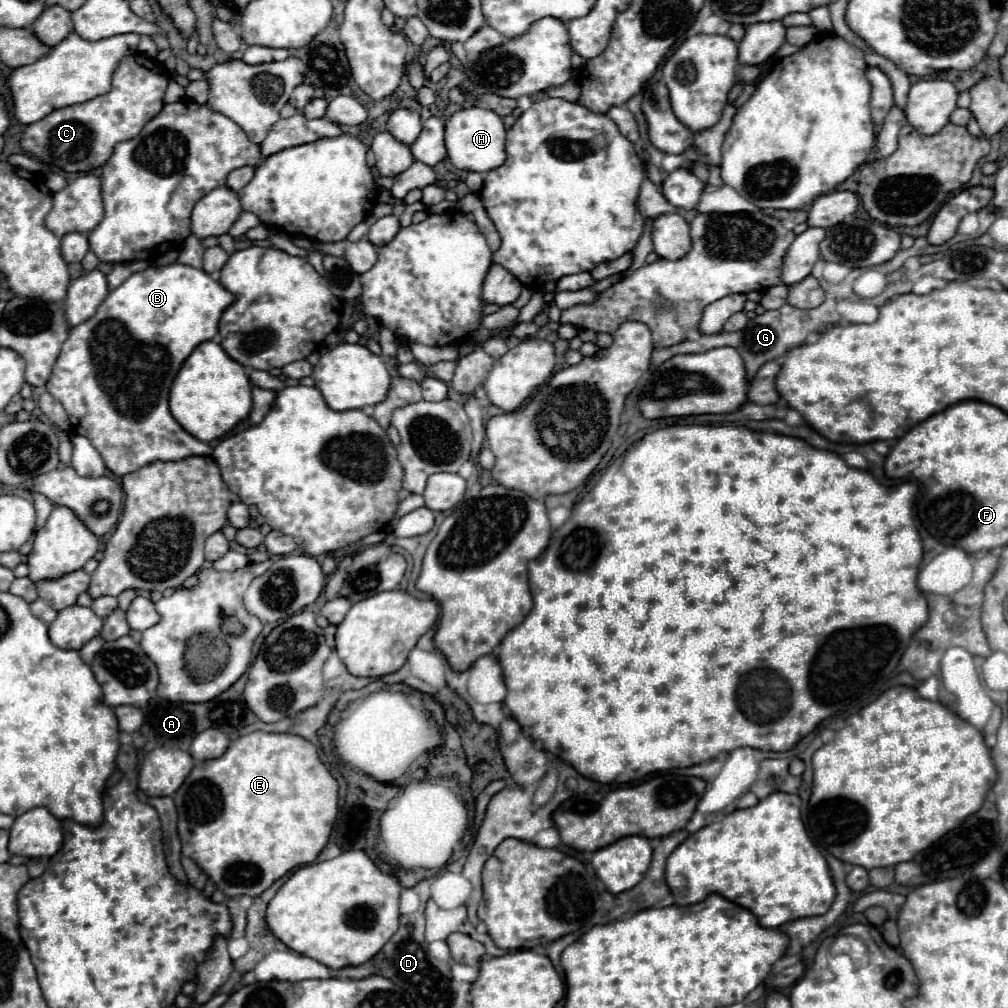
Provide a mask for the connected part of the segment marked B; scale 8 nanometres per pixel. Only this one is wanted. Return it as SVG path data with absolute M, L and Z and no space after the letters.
M172 263L132 273L120 287L108 293L92 319L72 327L62 345L60 357L54 363L46 389L66 409L72 433L86 435L114 475L122 477L134 473L152 461L180 461L192 455L212 455L212 447L208 443L194 439L172 417L168 409L168 395L172 381L188 355L200 343L218 335L222 311L226 311L232 301L234 295L214 281L204 269Z

